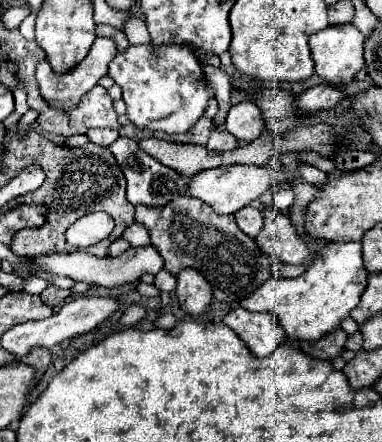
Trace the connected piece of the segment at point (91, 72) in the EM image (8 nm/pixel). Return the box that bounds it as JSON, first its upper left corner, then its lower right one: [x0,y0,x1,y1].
[35,38,117,110]

